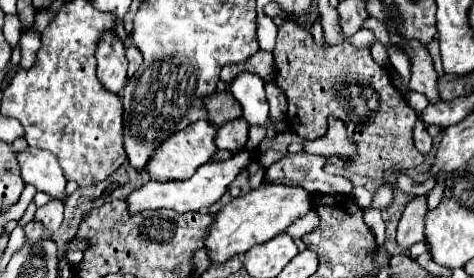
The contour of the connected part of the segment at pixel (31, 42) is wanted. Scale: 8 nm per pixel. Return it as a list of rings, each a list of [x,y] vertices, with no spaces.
[[[33,27],[26,29],[20,38],[21,60],[16,71],[29,69],[36,62],[36,53],[41,45],[41,33]]]

